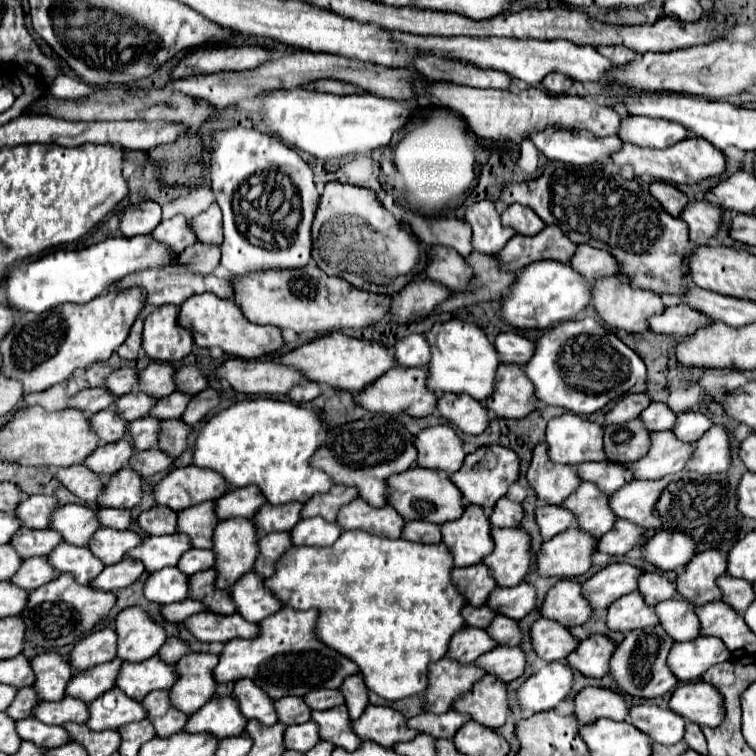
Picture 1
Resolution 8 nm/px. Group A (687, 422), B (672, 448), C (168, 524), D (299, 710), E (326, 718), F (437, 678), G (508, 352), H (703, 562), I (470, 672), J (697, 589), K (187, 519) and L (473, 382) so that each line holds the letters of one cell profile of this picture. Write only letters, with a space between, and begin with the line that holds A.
A
B
C
D
E
F I
G
H J
K
L

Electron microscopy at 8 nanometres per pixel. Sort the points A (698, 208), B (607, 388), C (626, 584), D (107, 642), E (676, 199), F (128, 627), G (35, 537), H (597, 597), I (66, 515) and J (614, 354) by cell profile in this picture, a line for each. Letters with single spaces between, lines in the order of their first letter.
A
B J
C H
D
E
F
G
I

